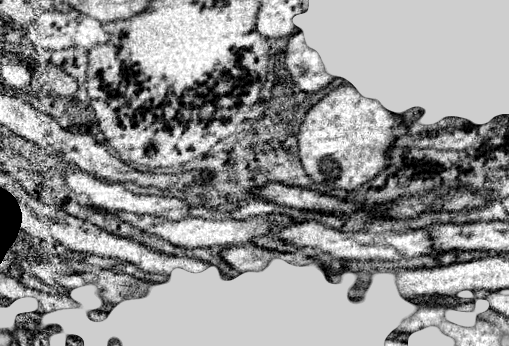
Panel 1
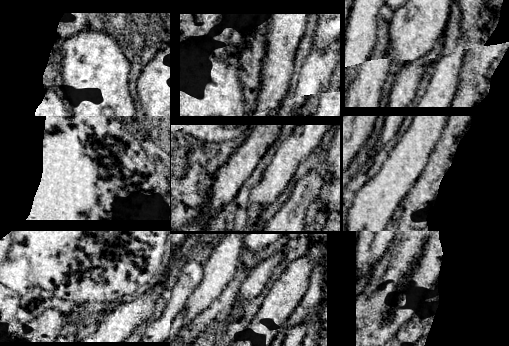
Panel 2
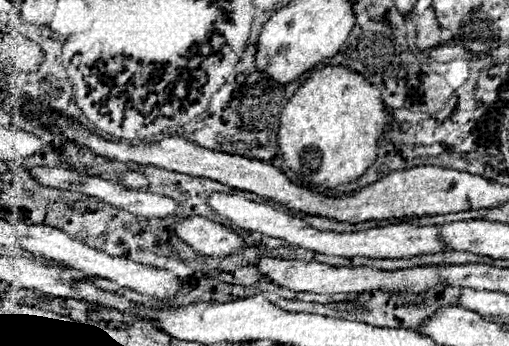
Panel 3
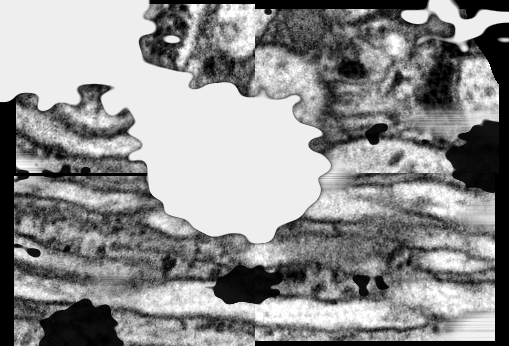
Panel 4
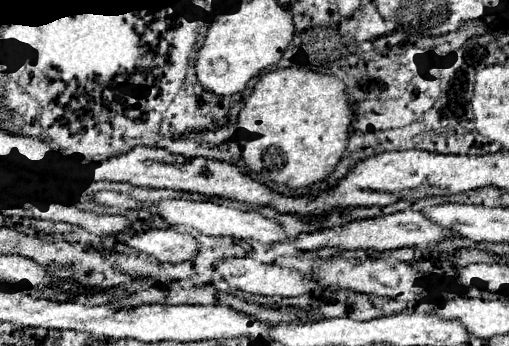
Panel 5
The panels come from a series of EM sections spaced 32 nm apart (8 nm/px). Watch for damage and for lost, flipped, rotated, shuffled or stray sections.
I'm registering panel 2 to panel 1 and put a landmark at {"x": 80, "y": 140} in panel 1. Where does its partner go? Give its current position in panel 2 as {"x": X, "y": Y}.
{"x": 106, "y": 325}

